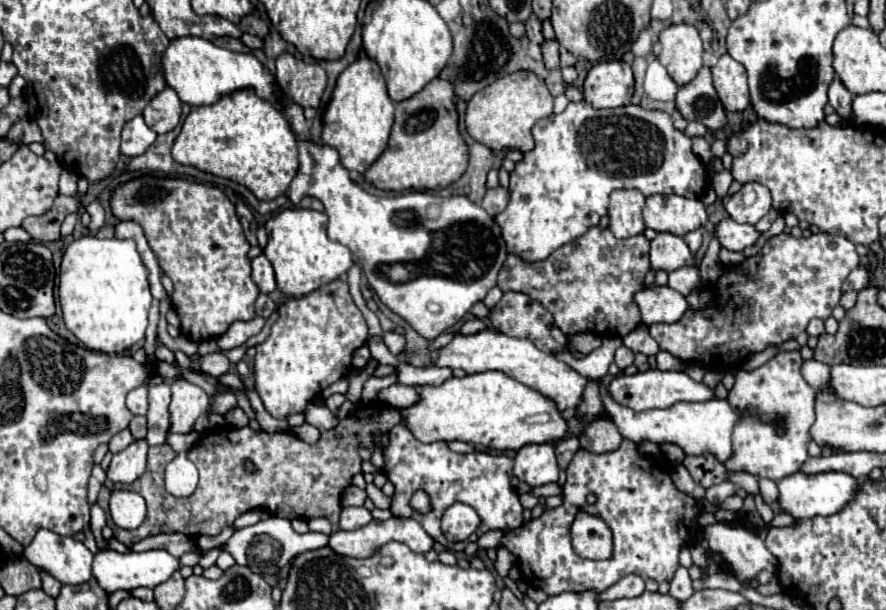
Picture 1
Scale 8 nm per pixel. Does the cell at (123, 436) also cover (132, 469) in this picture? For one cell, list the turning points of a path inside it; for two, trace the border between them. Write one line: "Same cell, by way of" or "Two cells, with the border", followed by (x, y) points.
Two cells, with the border (114, 454), (123, 451), (126, 447), (128, 447), (128, 445), (130, 445), (130, 443), (133, 443), (135, 440)

